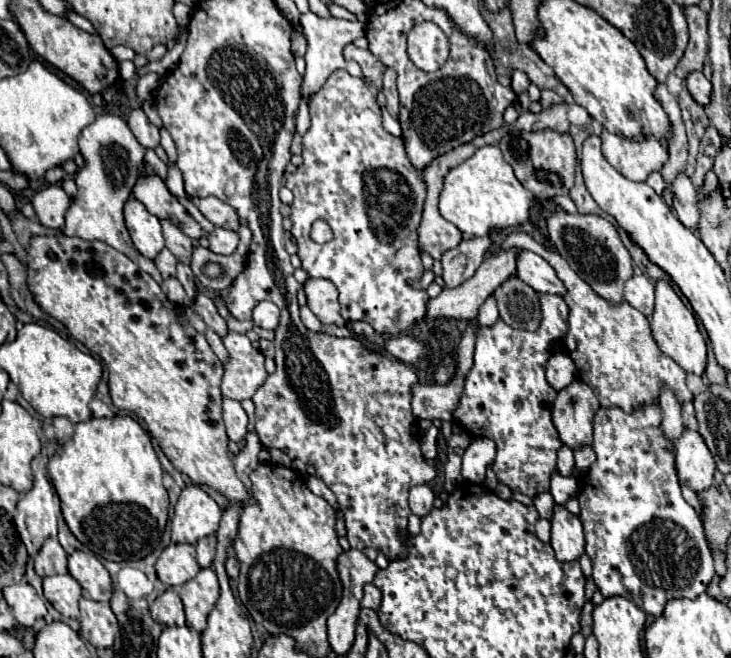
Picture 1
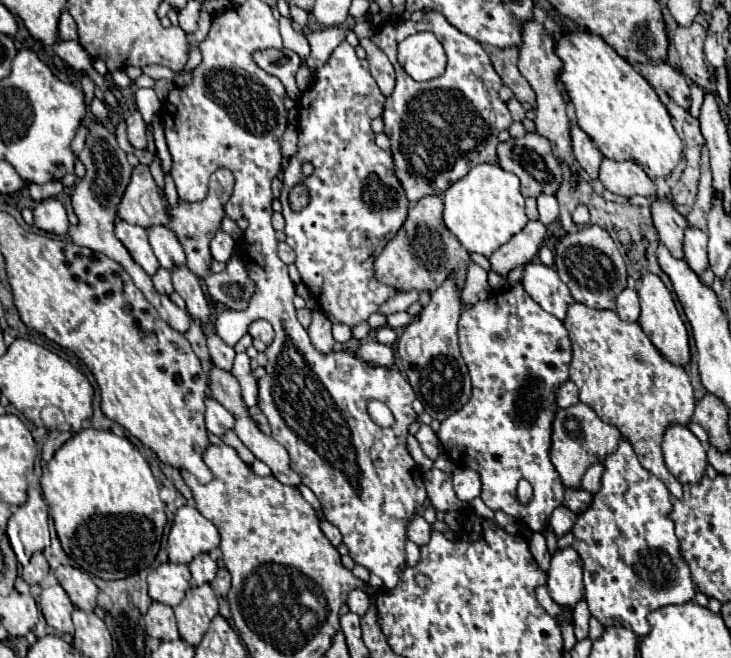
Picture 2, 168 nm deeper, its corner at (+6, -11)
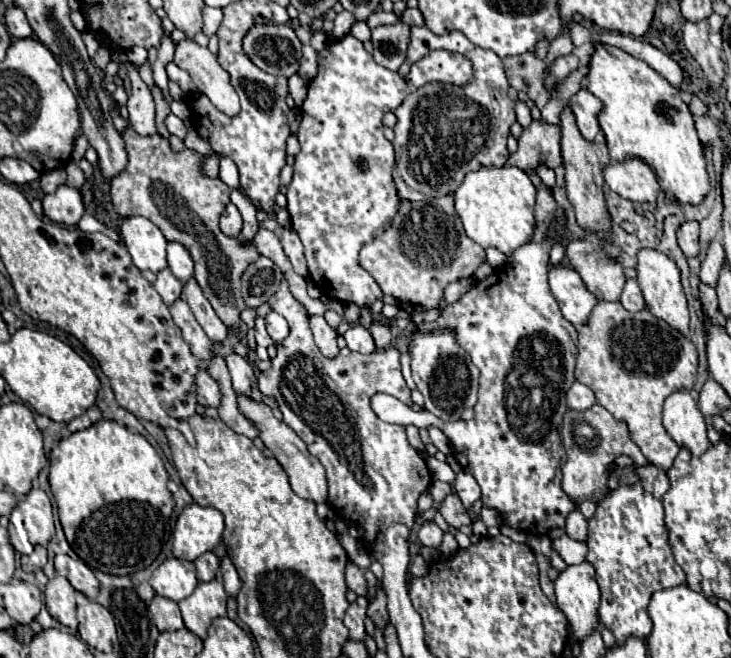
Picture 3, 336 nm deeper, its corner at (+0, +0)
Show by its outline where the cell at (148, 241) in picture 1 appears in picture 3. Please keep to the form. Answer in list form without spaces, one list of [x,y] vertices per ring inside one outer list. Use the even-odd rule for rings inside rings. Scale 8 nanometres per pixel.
[[[144,216],[124,218],[120,226],[120,236],[130,250],[134,264],[140,270],[160,272],[166,264],[166,238],[156,224]]]

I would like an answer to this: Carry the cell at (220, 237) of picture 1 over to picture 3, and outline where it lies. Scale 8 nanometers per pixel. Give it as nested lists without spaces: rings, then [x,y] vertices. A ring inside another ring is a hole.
[[[228,204],[222,218],[220,218],[220,230],[230,236],[230,238],[236,238],[242,230],[242,216],[238,212],[238,208],[234,204]]]

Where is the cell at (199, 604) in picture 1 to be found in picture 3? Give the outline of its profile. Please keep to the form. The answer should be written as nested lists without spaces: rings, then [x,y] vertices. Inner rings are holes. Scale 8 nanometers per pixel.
[[[214,578],[210,582],[200,582],[196,590],[180,600],[180,610],[184,618],[184,626],[196,636],[204,638],[212,618],[226,616],[226,592],[222,578]]]

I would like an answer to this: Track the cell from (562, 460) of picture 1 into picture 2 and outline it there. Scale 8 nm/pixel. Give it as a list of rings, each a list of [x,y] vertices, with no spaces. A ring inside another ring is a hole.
[[[566,489],[566,499],[564,499],[564,505],[572,511],[572,513],[576,513],[576,515],[580,515],[582,511],[586,511],[588,507],[590,507],[590,503],[592,503],[592,493],[590,491],[568,491]]]

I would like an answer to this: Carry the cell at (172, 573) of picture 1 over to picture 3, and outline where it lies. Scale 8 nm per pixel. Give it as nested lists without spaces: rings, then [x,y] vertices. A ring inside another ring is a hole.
[[[168,558],[154,570],[150,584],[156,594],[180,602],[182,598],[190,596],[198,584],[196,568],[188,560]]]

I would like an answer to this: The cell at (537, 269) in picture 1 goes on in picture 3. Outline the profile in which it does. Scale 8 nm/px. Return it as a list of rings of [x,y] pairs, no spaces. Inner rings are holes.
[[[548,264],[548,280],[564,318],[570,320],[576,328],[584,324],[598,298],[586,290],[580,274],[564,264]]]

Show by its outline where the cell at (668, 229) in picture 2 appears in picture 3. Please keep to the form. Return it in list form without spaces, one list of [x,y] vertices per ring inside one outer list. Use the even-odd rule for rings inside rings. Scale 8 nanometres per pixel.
[[[684,222],[676,230],[678,246],[682,248],[684,256],[698,256],[698,222]]]

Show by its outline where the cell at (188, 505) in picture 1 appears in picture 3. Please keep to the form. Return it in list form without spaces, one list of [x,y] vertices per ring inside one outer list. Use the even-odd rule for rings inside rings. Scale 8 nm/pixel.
[[[190,504],[176,520],[172,552],[180,560],[196,560],[200,554],[216,548],[222,532],[224,516],[216,508]]]

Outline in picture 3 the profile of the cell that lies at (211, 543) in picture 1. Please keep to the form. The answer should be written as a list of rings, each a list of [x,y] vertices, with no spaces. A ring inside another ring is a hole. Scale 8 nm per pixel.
[[[206,552],[200,558],[196,558],[194,564],[196,564],[198,580],[200,582],[208,582],[208,580],[212,580],[216,576],[218,566],[220,566],[220,560],[218,560],[218,556],[214,552]]]

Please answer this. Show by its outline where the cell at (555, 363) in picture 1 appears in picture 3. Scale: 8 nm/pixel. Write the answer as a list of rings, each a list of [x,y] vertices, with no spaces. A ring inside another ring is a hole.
[[[578,380],[570,386],[566,400],[568,400],[568,408],[574,408],[574,410],[586,410],[596,402],[594,392],[590,392],[590,388],[586,388],[584,384],[578,384]]]

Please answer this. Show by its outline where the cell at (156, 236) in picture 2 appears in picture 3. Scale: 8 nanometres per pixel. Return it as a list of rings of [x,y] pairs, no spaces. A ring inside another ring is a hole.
[[[168,242],[166,252],[168,252],[168,266],[174,272],[174,276],[186,282],[194,274],[194,262],[190,252],[178,242]]]

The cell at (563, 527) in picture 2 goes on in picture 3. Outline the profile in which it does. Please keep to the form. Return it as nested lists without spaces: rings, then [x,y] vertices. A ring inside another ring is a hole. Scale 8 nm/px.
[[[572,510],[570,516],[566,518],[566,524],[562,528],[554,528],[548,536],[550,538],[558,538],[562,534],[574,538],[574,540],[586,540],[586,532],[588,532],[588,526],[586,526],[586,518],[582,516],[580,510]]]

